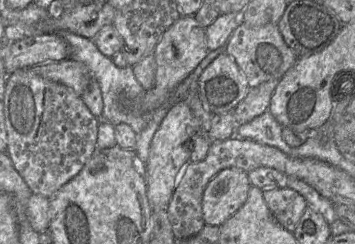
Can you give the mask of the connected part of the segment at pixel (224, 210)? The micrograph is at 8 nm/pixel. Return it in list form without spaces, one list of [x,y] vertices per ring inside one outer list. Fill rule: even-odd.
[[[226,168],[207,184],[202,198],[202,213],[207,225],[220,226],[246,202],[251,187],[248,173]]]

